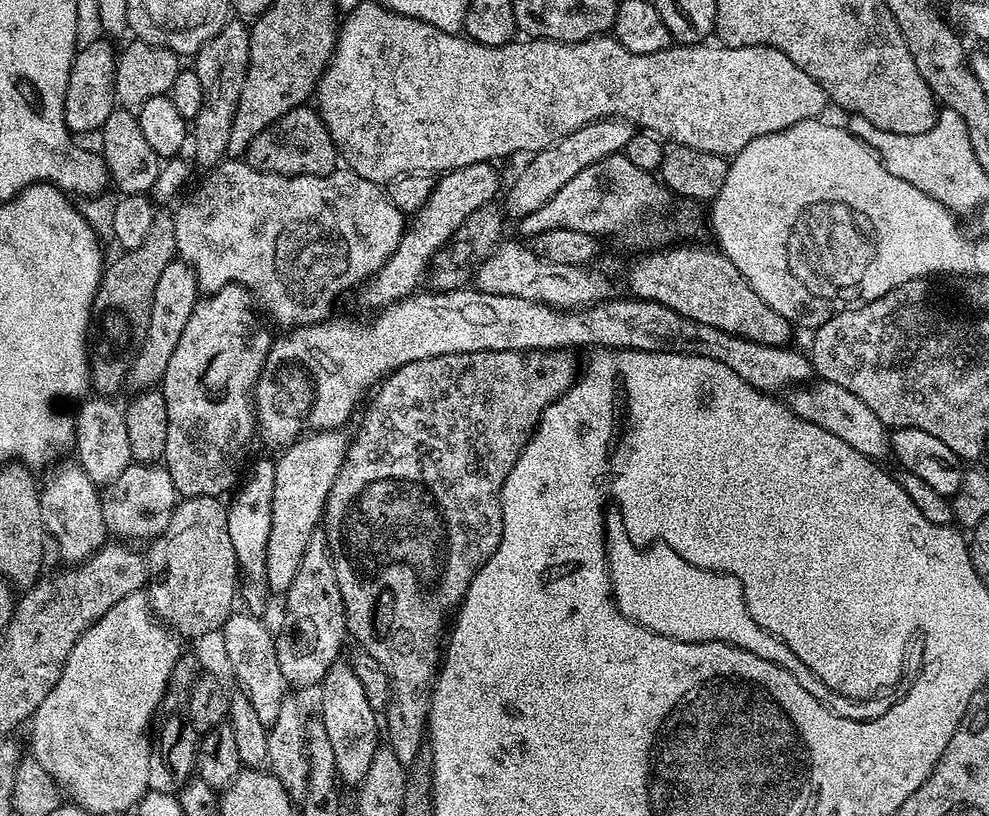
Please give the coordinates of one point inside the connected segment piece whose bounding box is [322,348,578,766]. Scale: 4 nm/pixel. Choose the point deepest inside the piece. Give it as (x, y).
(415, 511)

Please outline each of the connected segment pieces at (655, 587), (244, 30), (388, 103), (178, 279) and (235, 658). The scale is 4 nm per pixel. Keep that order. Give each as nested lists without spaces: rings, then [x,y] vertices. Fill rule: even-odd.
[[[612,510],[604,518],[604,549],[608,552],[608,573],[612,579],[612,597],[618,610],[635,624],[659,636],[691,644],[730,644],[733,649],[754,654],[765,665],[786,670],[806,694],[814,694],[822,706],[851,720],[873,720],[886,714],[889,701],[882,698],[855,700],[830,690],[786,642],[767,632],[750,614],[744,601],[740,580],[724,572],[710,572],[686,562],[663,542],[641,546],[624,528],[619,511]]]
[[[229,19],[227,24],[200,47],[194,56],[194,67],[202,81],[202,110],[190,122],[190,152],[196,155],[195,167],[211,170],[228,156],[230,126],[234,124],[234,114],[238,98],[242,94],[242,82],[250,62],[250,28],[239,19]]]
[[[362,2],[354,9],[354,11],[347,13],[347,15],[343,17],[342,23],[339,25],[336,33],[336,49],[332,51],[332,59],[328,61],[328,67],[325,68],[324,73],[320,75],[320,83],[317,84],[314,93],[314,104],[319,111],[320,117],[324,119],[324,125],[330,134],[330,138],[336,143],[337,153],[342,157],[343,163],[345,160],[345,162],[348,163],[345,165],[347,165],[351,171],[357,172],[362,178],[366,178],[370,182],[374,182],[381,186],[387,185],[389,182],[397,180],[398,177],[405,174],[443,174],[445,172],[452,172],[455,168],[470,166],[476,162],[496,162],[499,161],[499,156],[512,156],[515,152],[528,152],[527,154],[535,154],[542,151],[546,146],[558,142],[563,136],[569,136],[569,134],[574,130],[578,130],[582,126],[586,126],[595,120],[606,120],[609,118],[626,120],[637,129],[647,130],[663,138],[665,141],[674,144],[685,144],[694,150],[706,150],[710,154],[718,154],[725,158],[731,158],[735,156],[736,153],[742,151],[747,144],[754,142],[754,138],[762,138],[768,134],[781,132],[790,126],[794,126],[798,122],[802,122],[803,120],[814,120],[821,115],[820,111],[823,110],[824,104],[826,105],[826,97],[822,90],[822,86],[818,86],[818,82],[814,82],[814,78],[810,78],[810,74],[806,74],[806,70],[802,70],[798,67],[796,61],[790,59],[785,52],[780,52],[777,48],[766,48],[763,44],[755,44],[754,46],[746,46],[745,48],[725,48],[723,46],[715,46],[716,48],[711,48],[710,45],[711,43],[708,42],[702,44],[682,44],[679,46],[663,48],[654,54],[634,54],[630,50],[626,50],[626,46],[619,44],[619,42],[611,35],[605,34],[602,36],[592,36],[590,39],[583,40],[582,42],[558,42],[557,40],[516,38],[513,39],[511,44],[503,44],[502,46],[486,46],[485,44],[479,44],[478,42],[468,39],[468,37],[463,34],[438,30],[438,26],[434,26],[430,22],[422,22],[421,20],[415,20],[409,16],[403,16],[402,14],[393,12],[389,8],[381,8],[379,3],[372,2],[372,4],[368,4],[368,2]]]
[[[177,258],[162,270],[158,277],[158,287],[154,289],[154,306],[150,310],[150,327],[146,329],[146,342],[134,358],[128,371],[127,387],[132,390],[152,390],[163,381],[166,366],[170,366],[170,354],[178,347],[178,338],[182,338],[182,329],[190,322],[190,314],[198,299],[196,275],[190,265]]]
[[[236,610],[224,624],[222,635],[228,664],[240,683],[237,684],[239,691],[243,692],[246,698],[250,698],[250,706],[254,706],[258,722],[271,726],[278,718],[278,710],[282,710],[282,702],[286,699],[286,685],[282,670],[278,667],[277,637],[272,636],[264,622],[261,617],[254,616],[247,610]]]

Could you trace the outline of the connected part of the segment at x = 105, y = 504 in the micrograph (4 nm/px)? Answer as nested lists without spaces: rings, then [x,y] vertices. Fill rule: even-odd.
[[[132,462],[112,481],[103,485],[100,493],[102,518],[109,533],[124,542],[151,542],[162,535],[172,520],[178,493],[167,468],[159,463],[137,464]]]

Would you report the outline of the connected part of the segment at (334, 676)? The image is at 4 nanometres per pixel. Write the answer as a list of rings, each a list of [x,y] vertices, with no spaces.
[[[341,658],[332,663],[320,690],[318,718],[326,726],[330,747],[334,750],[337,777],[345,785],[358,786],[362,778],[366,778],[366,770],[370,770],[370,762],[374,762],[374,754],[382,746],[382,728],[376,725],[378,714],[367,702],[363,684],[347,659]]]

